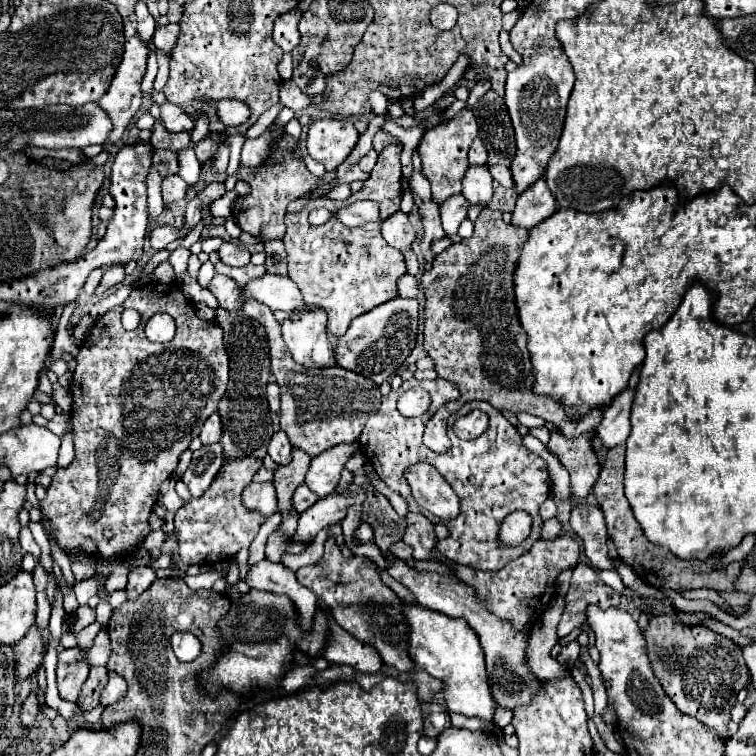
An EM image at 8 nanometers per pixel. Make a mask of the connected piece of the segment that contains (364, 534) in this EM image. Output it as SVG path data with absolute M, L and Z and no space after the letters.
M361 521L359 527L353 531L351 535L355 541L359 541L361 545L363 543L369 543L369 541L375 541L375 533L373 533L373 527L367 523L367 521Z

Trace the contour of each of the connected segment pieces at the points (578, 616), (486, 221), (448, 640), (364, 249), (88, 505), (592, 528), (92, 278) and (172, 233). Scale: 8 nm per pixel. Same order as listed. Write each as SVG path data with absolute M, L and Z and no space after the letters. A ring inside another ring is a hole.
M579 563L573 569L571 585L565 595L565 611L559 621L559 637L569 635L573 629L581 627L585 621L585 607L589 603L599 605L601 609L617 607L621 603L621 595L615 593L611 587L607 587L593 567Z
M485 207L475 221L475 233L469 239L453 243L445 251L441 251L433 259L431 271L421 273L421 287L425 291L425 351L429 357L435 359L435 371L445 381L451 381L459 387L461 399L473 401L483 399L491 403L499 411L509 413L531 413L543 417L549 425L563 431L567 439L575 439L579 435L587 435L599 427L605 409L589 409L579 421L571 419L565 413L563 403L555 401L547 395L537 395L533 391L533 365L531 355L527 353L527 335L519 325L519 313L515 309L515 289L513 289L513 275L519 263L521 249L527 241L529 231L523 227L515 227L505 223L501 211L493 211Z
M401 599L401 605L403 605L403 617L407 621L407 629L409 629L407 633L409 657L419 669L425 669L429 675L447 683L445 687L447 709L455 713L463 713L467 717L475 715L492 723L497 705L489 693L485 659L483 659L483 649L481 649L477 633L463 619L445 617L443 613L431 611L423 605L409 605L403 599Z
M323 197L309 203L299 213L287 213L287 233L283 237L291 281L303 293L305 303L321 305L327 311L327 329L335 337L343 337L355 317L395 299L399 295L397 279L407 273L403 255L387 245L387 241L381 237L379 223L345 227L337 219L331 219L325 225L315 227L307 221L307 215L313 207L337 211L343 205L343 201Z
M147 283L135 287L119 311L109 311L95 323L75 361L77 369L73 371L71 383L71 395L75 395L71 411L75 461L67 469L57 469L41 501L41 511L49 517L51 531L71 561L75 561L77 549L101 557L129 555L137 549L137 543L151 533L147 519L159 499L161 483L173 477L181 453L189 447L191 439L199 435L205 419L217 411L217 403L227 389L229 357L223 345L223 329L215 321L199 319L193 303L177 283ZM125 307L141 315L141 323L135 331L125 331L121 325L121 311ZM159 311L171 315L177 325L177 333L169 343L151 343L143 333L147 319ZM105 529L113 531L111 539L103 537Z
M573 501L571 527L583 539L585 555L589 557L595 569L617 571L615 561L607 553L607 529L601 507Z
M95 269L95 271L91 271L91 273L89 273L89 277L87 277L87 281L85 281L83 291L85 291L87 295L91 295L91 293L97 289L97 285L99 285L101 277L103 277L103 269Z
M161 225L157 229L153 229L151 233L151 247L153 249L165 249L171 241L179 239L179 237L185 237L185 229L177 229L177 227L171 227L171 225Z

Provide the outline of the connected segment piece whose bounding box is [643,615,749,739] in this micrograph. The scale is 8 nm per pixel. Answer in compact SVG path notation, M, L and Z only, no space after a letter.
M667 615L651 617L643 635L651 667L667 697L683 713L695 717L711 729L719 729L719 735L727 739L731 707L737 703L739 689L743 689L749 681L749 669L743 661L741 647L729 637L713 633L703 625L689 627Z

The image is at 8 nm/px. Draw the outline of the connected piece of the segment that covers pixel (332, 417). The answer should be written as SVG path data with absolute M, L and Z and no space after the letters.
M247 301L243 311L267 327L271 347L271 373L281 385L281 429L289 435L291 443L315 457L329 447L357 441L367 417L379 411L379 387L371 379L355 371L347 371L339 365L329 369L307 369L295 363L279 333L279 323L273 311L267 309L267 305L259 305L259 301Z

